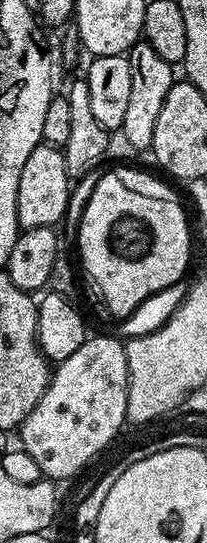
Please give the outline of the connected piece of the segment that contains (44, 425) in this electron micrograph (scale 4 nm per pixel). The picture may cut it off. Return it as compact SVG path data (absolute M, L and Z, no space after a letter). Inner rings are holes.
M87 335L76 354L57 361L40 402L20 426L22 451L32 454L43 477L51 481L76 475L117 438L122 424L127 423L130 375L125 343L115 336Z

